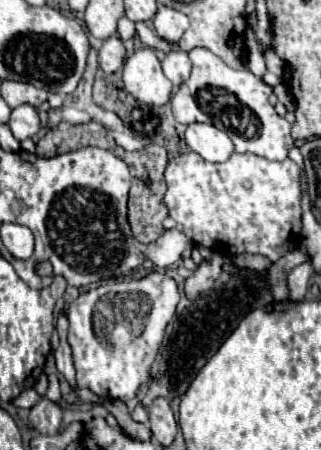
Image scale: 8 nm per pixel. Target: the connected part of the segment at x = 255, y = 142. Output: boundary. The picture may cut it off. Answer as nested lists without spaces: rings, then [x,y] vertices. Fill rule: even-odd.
[[[192,49],[188,55],[192,61],[192,73],[170,99],[176,121],[184,125],[196,121],[210,123],[220,131],[226,131],[238,153],[254,153],[274,161],[286,159],[294,139],[290,135],[290,123],[280,117],[268,101],[272,89],[248,69],[230,69],[212,51]]]

